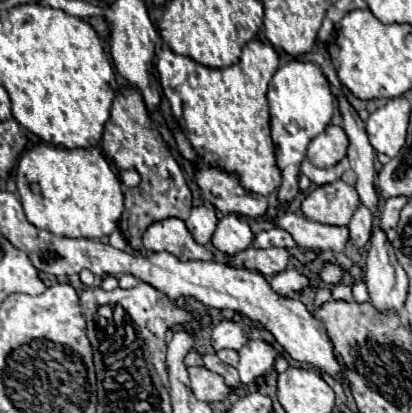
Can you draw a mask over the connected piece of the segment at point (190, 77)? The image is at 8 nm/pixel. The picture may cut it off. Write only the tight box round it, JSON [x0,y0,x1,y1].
[156,39,282,197]

